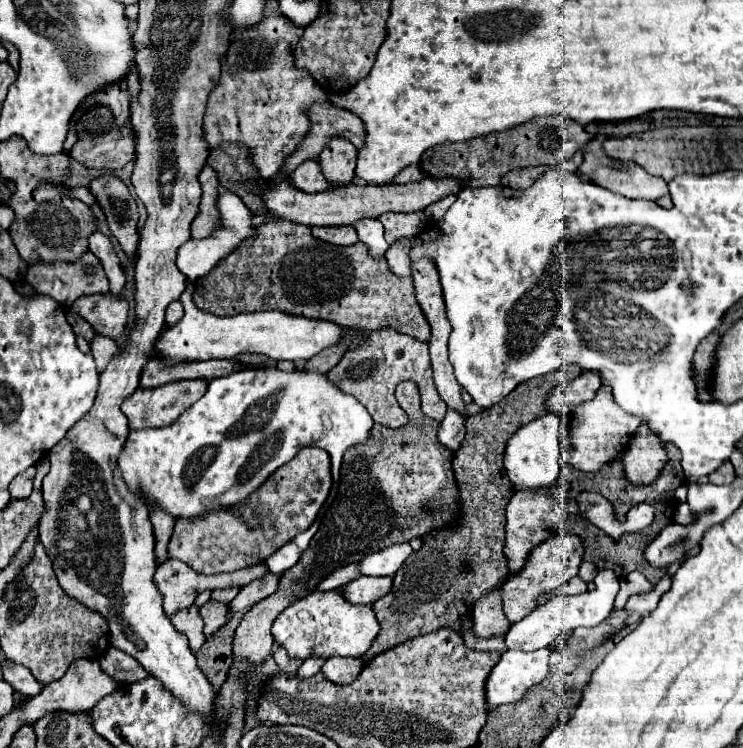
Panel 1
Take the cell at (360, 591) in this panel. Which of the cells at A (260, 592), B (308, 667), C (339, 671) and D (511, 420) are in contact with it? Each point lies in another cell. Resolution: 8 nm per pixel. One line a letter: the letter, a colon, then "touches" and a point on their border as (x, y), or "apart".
A: apart
B: apart
C: apart
D: touches (385, 594)

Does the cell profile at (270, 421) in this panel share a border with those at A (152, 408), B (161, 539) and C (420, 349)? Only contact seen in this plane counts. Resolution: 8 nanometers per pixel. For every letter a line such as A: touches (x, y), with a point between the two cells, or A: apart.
A: touches (178, 415)
B: touches (164, 510)
C: touches (352, 396)

